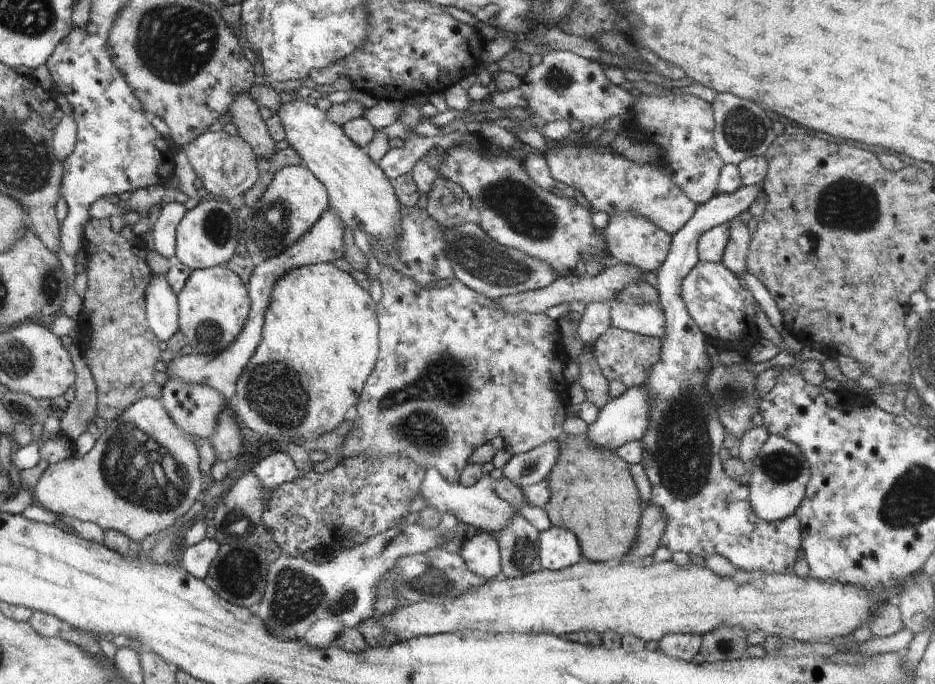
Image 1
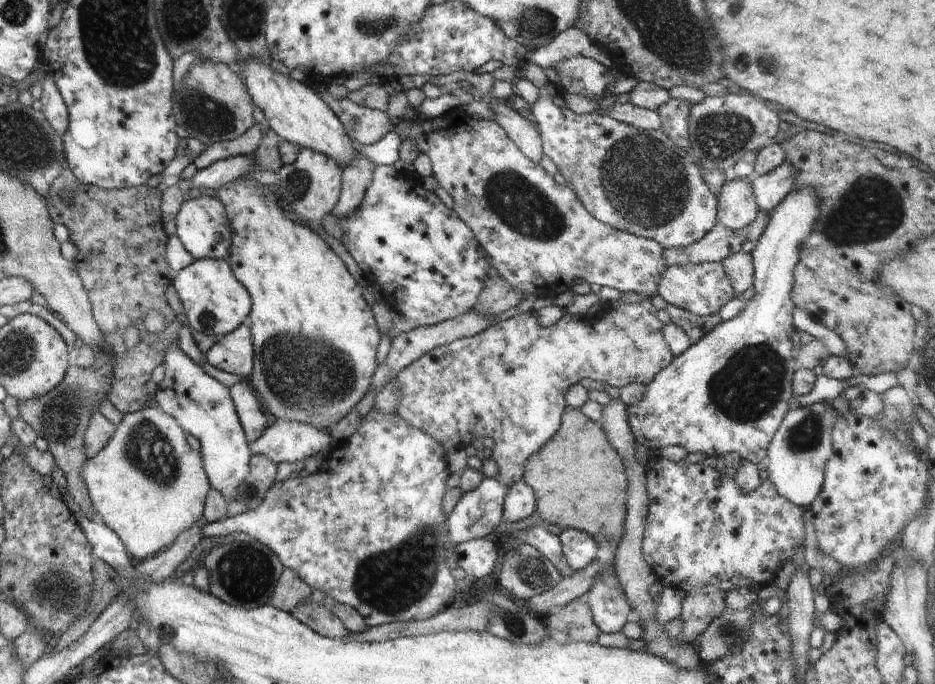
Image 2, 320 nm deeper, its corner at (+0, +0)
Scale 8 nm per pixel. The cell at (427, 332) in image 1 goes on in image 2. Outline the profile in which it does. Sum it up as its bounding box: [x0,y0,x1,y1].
[395,298,674,485]

